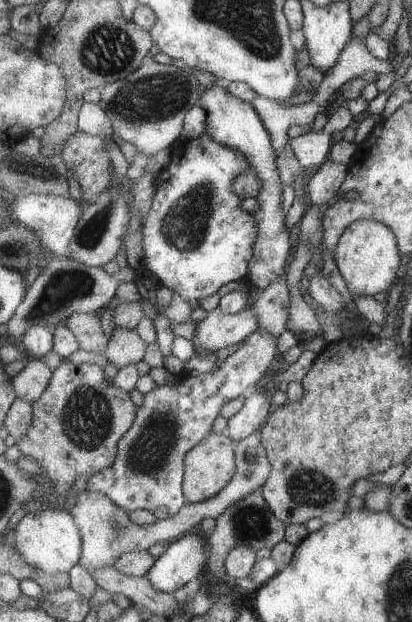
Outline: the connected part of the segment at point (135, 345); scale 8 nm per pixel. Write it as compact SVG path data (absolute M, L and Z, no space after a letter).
M115 328L110 338L104 356L118 369L138 364L148 350L148 343L140 338L136 329Z

